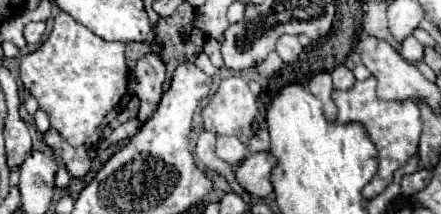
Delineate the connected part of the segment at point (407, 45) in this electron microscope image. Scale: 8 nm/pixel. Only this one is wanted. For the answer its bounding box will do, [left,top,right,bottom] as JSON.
[402,35,424,61]

